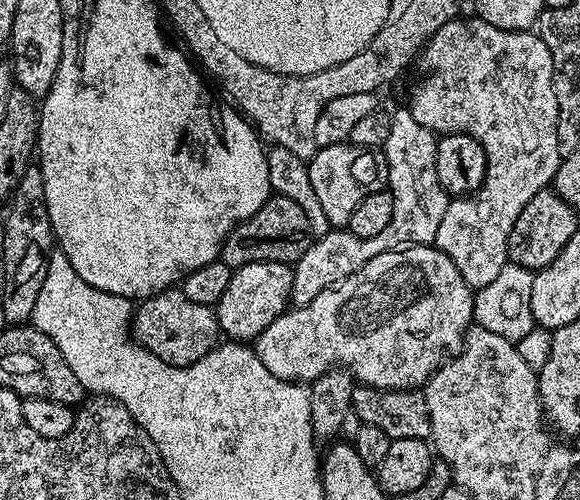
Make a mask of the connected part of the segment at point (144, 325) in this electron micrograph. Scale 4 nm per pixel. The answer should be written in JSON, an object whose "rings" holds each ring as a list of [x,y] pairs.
{"rings":[[[169,288],[143,299],[135,307],[130,334],[141,346],[158,356],[158,360],[171,366],[189,366],[205,361],[222,338],[215,309],[186,300],[180,288]]]}

